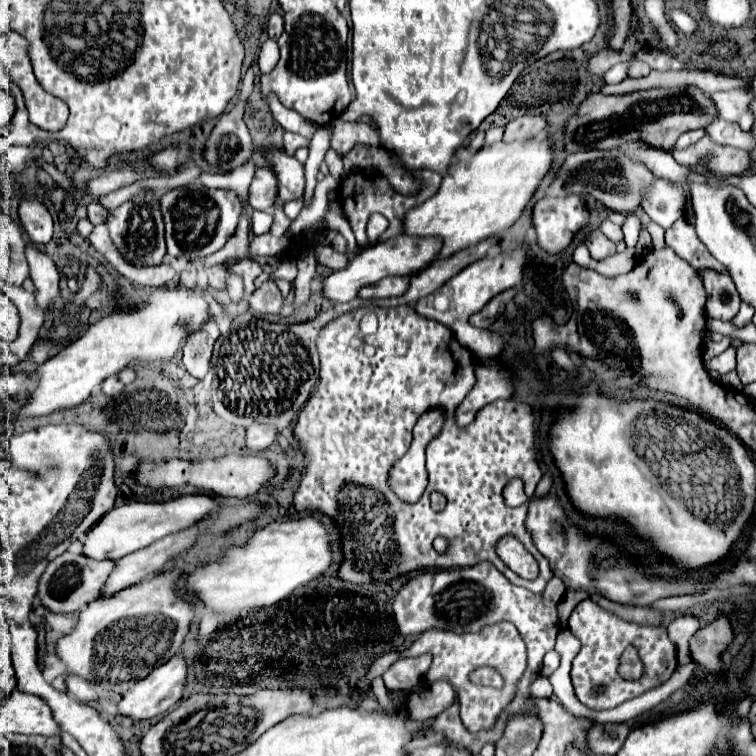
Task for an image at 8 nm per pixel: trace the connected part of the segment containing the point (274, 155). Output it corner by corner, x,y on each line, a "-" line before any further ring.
278,148
268,154
268,162
278,172
278,198
282,198
284,202
300,200
306,186
304,166

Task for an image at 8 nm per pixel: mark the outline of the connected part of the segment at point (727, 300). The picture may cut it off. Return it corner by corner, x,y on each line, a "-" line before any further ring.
698,270
704,290
706,290
706,314
708,318
732,320
740,310
740,296
736,292
730,274
720,274
714,270

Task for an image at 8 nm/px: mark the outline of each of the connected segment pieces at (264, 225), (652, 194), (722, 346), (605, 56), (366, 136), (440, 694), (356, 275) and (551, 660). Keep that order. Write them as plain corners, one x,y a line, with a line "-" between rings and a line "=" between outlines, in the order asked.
252,212
252,232
254,234
266,234
272,226
272,214
270,212
=
658,180
658,184
644,190
642,208
656,224
670,228
686,212
686,192
666,180
=
728,336
723,337
721,342
718,343
713,342
712,340
707,341
704,344
703,348
704,361
708,361
713,357
718,356
719,354
724,352
724,350
726,350
726,348
728,348
730,345
731,345
731,337
=
602,50
602,52
598,52
598,54
594,54
592,58
590,58
590,66
588,66
588,70
592,72
592,74
604,74
608,68
612,68
616,62
620,62
620,60
626,60
628,56
624,56
622,52
616,52
616,50
=
336,118
336,126
330,126
330,146
340,156
348,154
356,144
378,146
378,132
370,124
346,122
=
432,682
430,686
420,688
408,702
410,718
414,722
426,722
436,718
456,700
454,688
448,682
=
398,236
388,242
378,242
372,248
366,248
366,252
360,252
360,256
352,258
352,264
344,272
334,272
324,280
322,294
334,302
350,302
356,298
358,290
362,286
378,284
386,276
416,276
422,270
426,270
440,254
442,240
438,236
=
550,650
550,652
544,656
544,668
542,668
542,674
544,674
544,676
552,674
552,672
558,668
558,664
560,664
560,654
558,654
556,650

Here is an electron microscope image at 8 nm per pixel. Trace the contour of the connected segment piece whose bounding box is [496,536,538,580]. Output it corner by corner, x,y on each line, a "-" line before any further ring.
512,536
502,538
498,542
496,552
504,560
504,564
512,572
516,572
518,576
522,576
526,580
534,580
538,576
538,564
536,564
536,560
524,550
524,546
516,538
512,538

